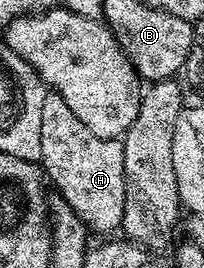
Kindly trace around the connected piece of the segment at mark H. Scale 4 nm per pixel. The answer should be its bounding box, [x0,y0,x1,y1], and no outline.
[41,91,125,233]

